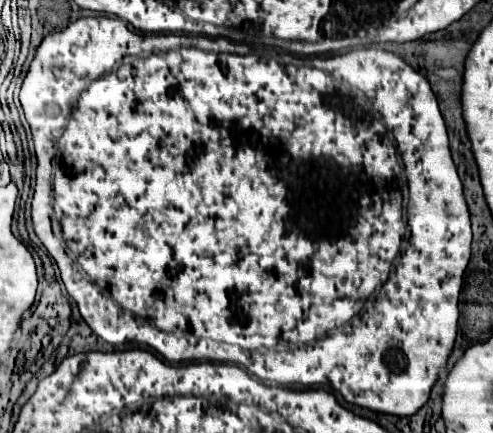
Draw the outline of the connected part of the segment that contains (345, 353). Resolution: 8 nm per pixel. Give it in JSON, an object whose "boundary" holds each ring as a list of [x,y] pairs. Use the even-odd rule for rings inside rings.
{"boundary":[[[87,16],[87,18],[77,18],[75,22],[71,22],[67,28],[63,28],[59,32],[47,34],[43,38],[43,42],[39,44],[33,62],[29,64],[27,76],[23,78],[23,84],[21,84],[19,100],[21,100],[21,106],[23,106],[25,118],[27,118],[29,126],[31,126],[33,144],[35,144],[35,156],[37,156],[37,178],[35,178],[35,194],[33,194],[33,202],[31,202],[31,222],[33,222],[35,234],[39,236],[39,240],[43,242],[47,252],[57,262],[59,272],[61,272],[61,280],[63,280],[69,296],[75,300],[75,304],[77,304],[77,308],[81,312],[81,318],[105,342],[109,342],[109,344],[139,342],[139,344],[145,344],[145,346],[151,346],[153,350],[157,350],[167,362],[187,362],[187,360],[231,362],[231,364],[243,366],[253,376],[257,376],[261,380],[267,380],[267,382],[275,382],[279,386],[293,386],[293,384],[299,384],[299,386],[325,386],[325,388],[337,390],[347,402],[363,406],[363,408],[369,408],[369,410],[375,410],[375,412],[385,412],[385,414],[395,414],[395,416],[411,416],[411,414],[415,414],[429,400],[431,388],[439,380],[439,372],[445,368],[445,364],[449,360],[449,354],[453,350],[455,336],[457,336],[457,320],[459,320],[459,308],[457,308],[459,292],[461,292],[465,268],[467,268],[469,258],[471,258],[472,243],[471,220],[469,220],[469,210],[467,210],[467,202],[465,202],[465,196],[463,196],[463,184],[461,184],[457,168],[453,164],[451,150],[449,150],[449,138],[447,138],[447,128],[445,128],[443,116],[441,116],[439,106],[437,106],[437,98],[435,98],[427,78],[423,74],[419,74],[417,70],[413,70],[401,56],[397,56],[393,52],[387,52],[387,50],[377,50],[377,48],[361,48],[361,50],[351,50],[351,52],[335,54],[335,56],[309,56],[309,58],[307,56],[303,58],[303,56],[287,54],[287,52],[277,52],[277,50],[261,50],[261,52],[259,50],[249,50],[249,52],[243,52],[243,54],[237,54],[237,52],[207,52],[207,50],[223,50],[223,48],[217,48],[205,36],[137,34],[137,32],[129,30],[127,24],[121,18]],[[397,174],[407,174],[407,180],[409,180],[407,222],[403,222],[403,214],[401,214],[401,192],[399,192],[399,186],[395,182]],[[49,182],[53,186],[53,206],[51,206],[51,210],[49,210],[49,188],[51,188]]]}

